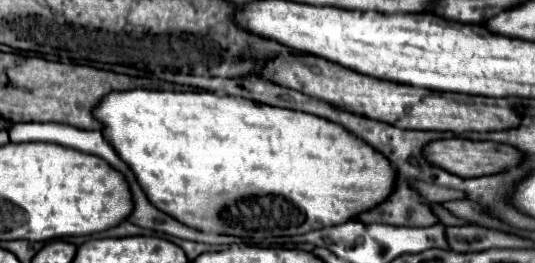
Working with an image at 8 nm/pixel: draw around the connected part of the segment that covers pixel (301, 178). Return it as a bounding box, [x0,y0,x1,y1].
[92,90,394,238]

